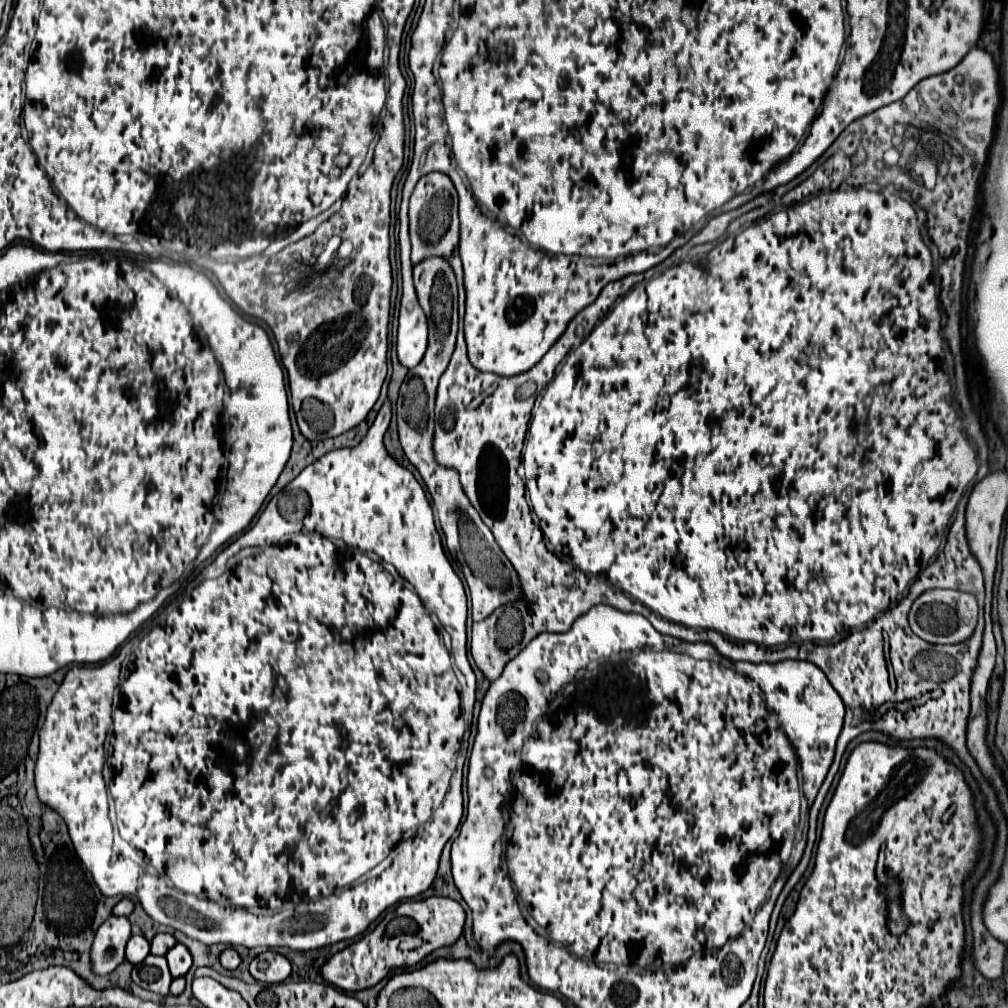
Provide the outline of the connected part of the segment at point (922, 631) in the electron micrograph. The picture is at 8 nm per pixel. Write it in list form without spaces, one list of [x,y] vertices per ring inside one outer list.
[[[931,589],[919,595],[909,611],[909,627],[911,631],[927,643],[961,643],[971,637],[977,625],[977,601],[969,593],[947,591],[947,589]]]

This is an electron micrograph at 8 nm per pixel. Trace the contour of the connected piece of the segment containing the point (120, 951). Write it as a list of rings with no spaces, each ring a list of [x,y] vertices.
[[[109,917],[95,933],[91,945],[91,971],[95,975],[109,975],[125,961],[125,945],[131,937],[127,917]]]

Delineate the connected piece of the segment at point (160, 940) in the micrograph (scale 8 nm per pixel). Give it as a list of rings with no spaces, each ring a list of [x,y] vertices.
[[[159,933],[159,935],[155,935],[153,941],[151,941],[151,953],[153,953],[153,955],[165,955],[175,943],[177,943],[177,941],[175,941],[173,935],[169,935],[169,933]]]

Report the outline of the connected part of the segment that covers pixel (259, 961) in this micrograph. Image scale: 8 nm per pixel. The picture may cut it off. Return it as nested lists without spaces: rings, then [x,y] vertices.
[[[265,951],[251,961],[249,973],[261,983],[281,983],[291,975],[291,963],[279,953]]]

